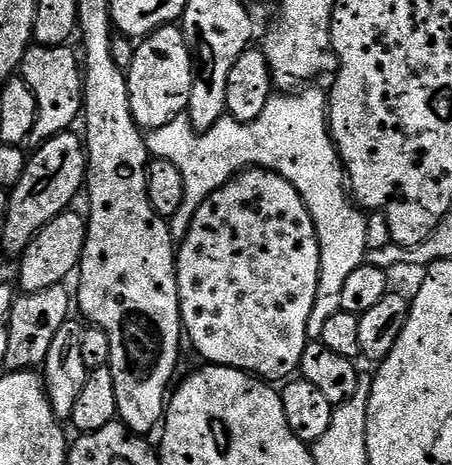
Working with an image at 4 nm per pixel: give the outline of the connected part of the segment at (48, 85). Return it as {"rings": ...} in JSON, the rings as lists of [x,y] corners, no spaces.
{"rings":[[[30,45],[21,59],[19,68],[20,78],[31,85],[31,93],[35,93],[37,102],[37,116],[35,129],[31,139],[34,144],[40,145],[51,137],[61,135],[70,130],[73,122],[80,120],[83,115],[83,100],[85,98],[85,85],[83,82],[83,63],[72,51],[72,46],[42,47]]]}

